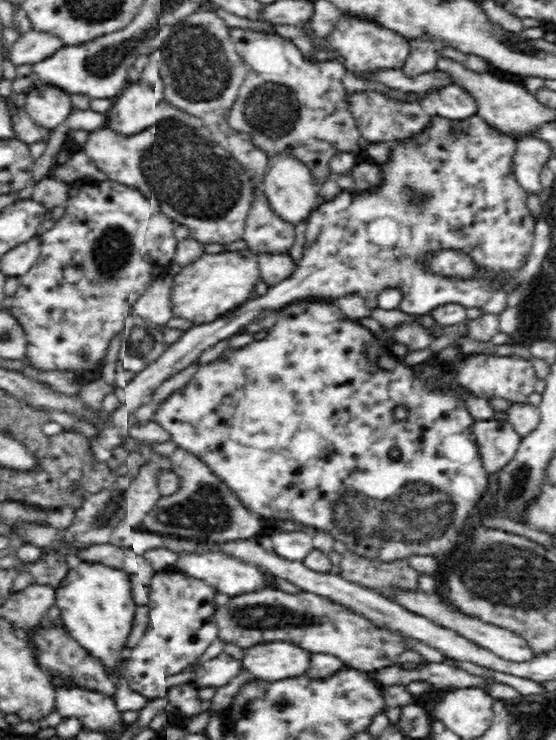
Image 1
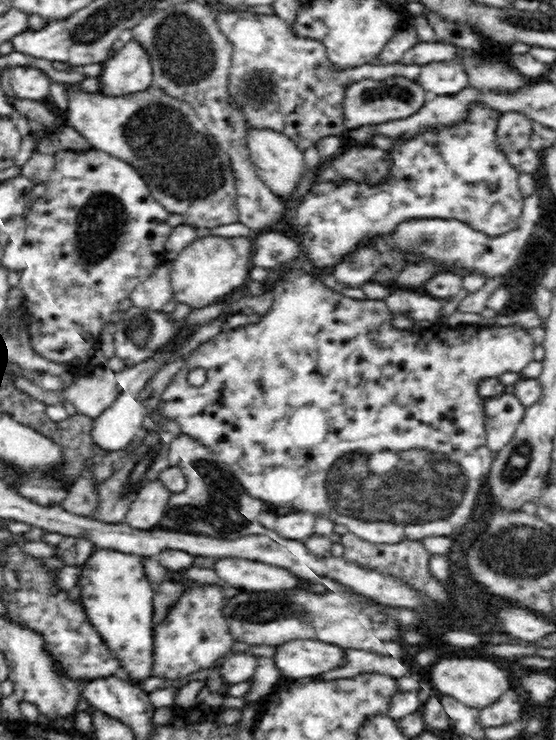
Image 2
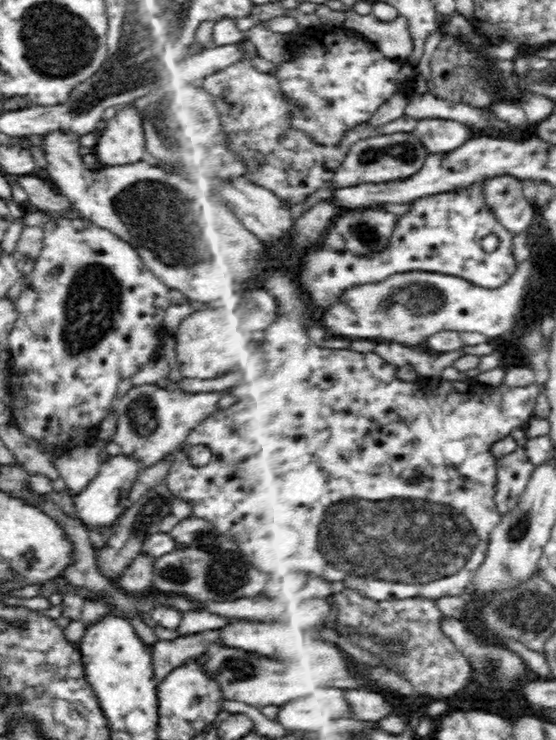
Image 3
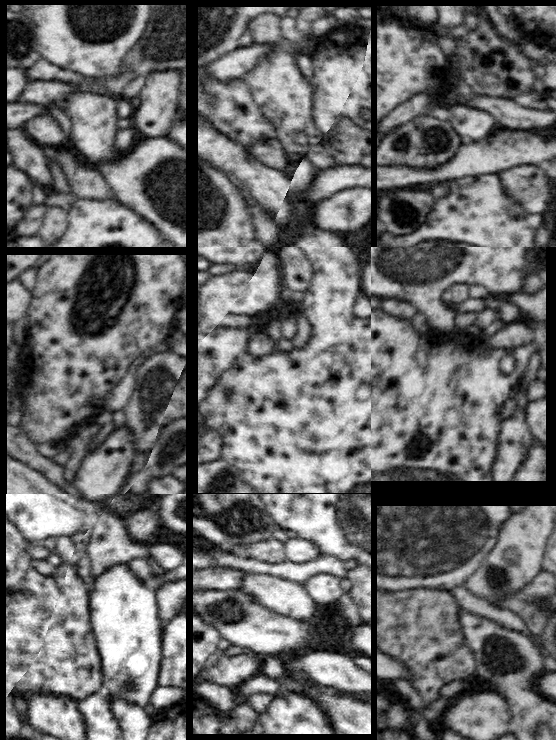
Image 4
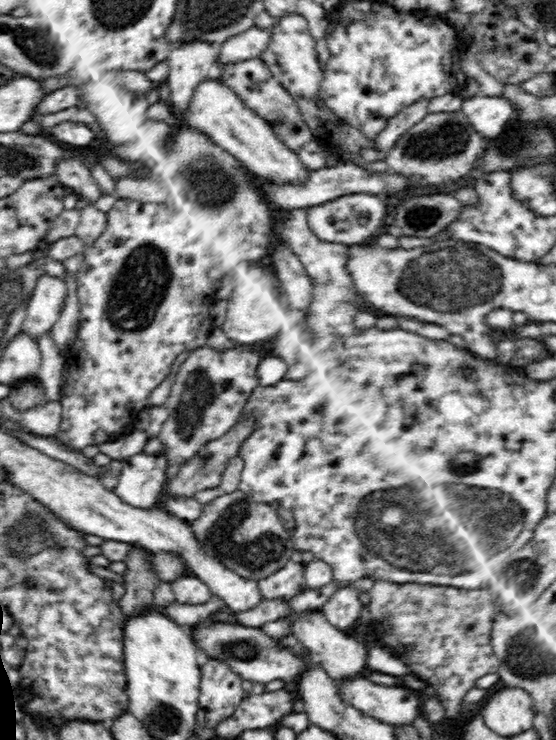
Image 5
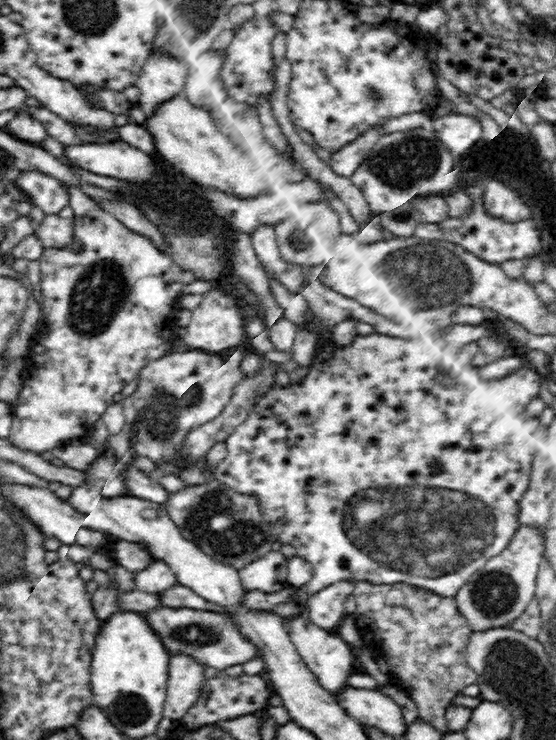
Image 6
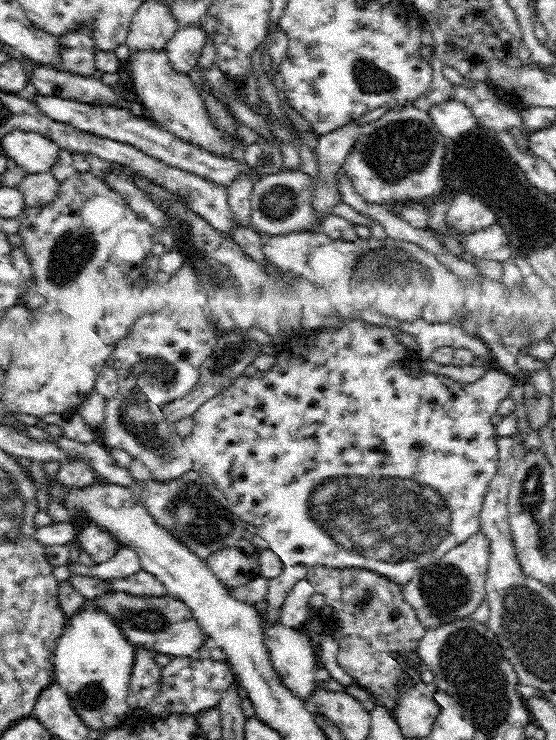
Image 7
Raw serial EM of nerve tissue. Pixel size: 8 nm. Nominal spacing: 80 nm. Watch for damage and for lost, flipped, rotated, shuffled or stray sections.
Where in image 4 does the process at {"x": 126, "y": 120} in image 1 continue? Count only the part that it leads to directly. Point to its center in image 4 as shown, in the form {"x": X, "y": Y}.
{"x": 160, "y": 98}

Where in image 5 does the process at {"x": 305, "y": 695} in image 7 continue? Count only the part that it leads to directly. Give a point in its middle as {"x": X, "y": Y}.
{"x": 345, "y": 657}

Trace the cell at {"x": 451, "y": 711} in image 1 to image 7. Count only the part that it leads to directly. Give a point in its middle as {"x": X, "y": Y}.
{"x": 455, "y": 725}

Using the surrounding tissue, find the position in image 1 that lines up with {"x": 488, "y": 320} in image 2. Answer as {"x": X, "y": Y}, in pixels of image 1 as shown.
{"x": 493, "y": 350}

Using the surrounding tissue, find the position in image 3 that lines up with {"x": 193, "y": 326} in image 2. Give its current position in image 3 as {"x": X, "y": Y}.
{"x": 191, "y": 401}

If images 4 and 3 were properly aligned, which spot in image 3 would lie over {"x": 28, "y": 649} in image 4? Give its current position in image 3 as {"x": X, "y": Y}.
{"x": 39, "y": 687}

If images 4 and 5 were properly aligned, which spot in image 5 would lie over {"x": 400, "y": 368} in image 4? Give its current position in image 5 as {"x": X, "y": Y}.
{"x": 437, "y": 386}

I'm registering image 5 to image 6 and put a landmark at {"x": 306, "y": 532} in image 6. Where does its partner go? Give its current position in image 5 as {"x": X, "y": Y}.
{"x": 325, "y": 538}

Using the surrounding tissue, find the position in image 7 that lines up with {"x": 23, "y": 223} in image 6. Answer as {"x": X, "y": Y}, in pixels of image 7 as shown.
{"x": 2, "y": 172}

